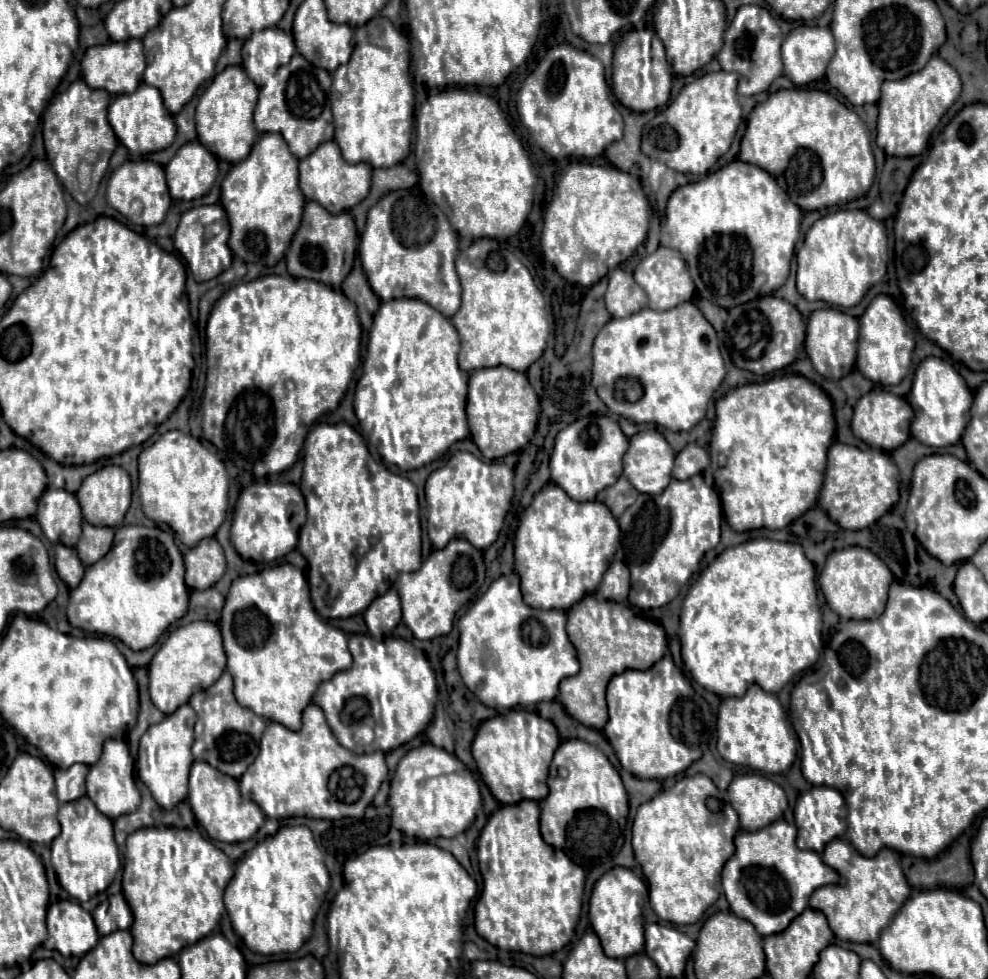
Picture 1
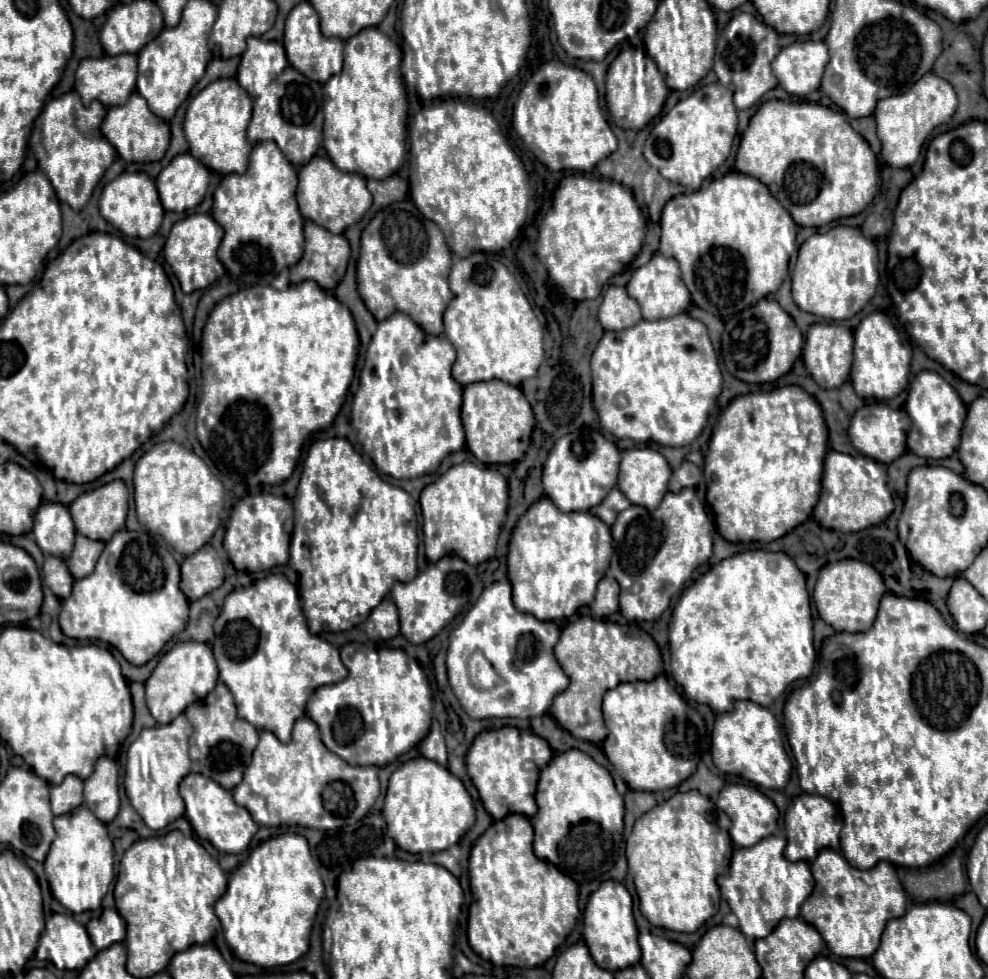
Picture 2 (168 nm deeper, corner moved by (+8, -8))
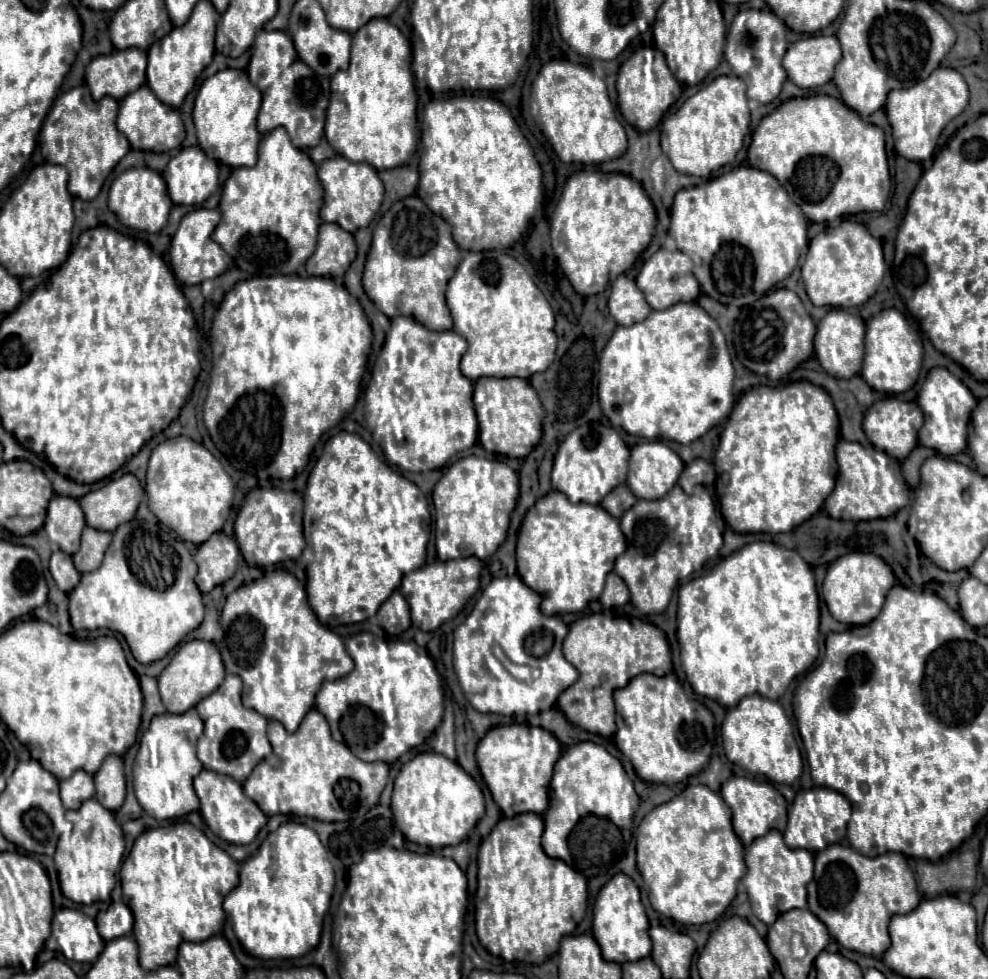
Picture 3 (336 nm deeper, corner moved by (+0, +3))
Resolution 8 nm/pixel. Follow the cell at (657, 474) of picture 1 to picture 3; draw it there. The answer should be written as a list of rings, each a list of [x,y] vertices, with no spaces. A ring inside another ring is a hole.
[[[661,441],[639,443],[631,449],[627,485],[639,499],[661,499],[683,471],[679,455]]]

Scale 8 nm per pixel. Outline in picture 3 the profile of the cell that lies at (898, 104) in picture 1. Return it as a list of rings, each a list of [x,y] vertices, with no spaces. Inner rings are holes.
[[[937,67],[927,79],[909,89],[895,89],[889,93],[885,111],[893,129],[895,149],[909,161],[927,161],[933,157],[941,129],[957,117],[969,101],[967,83],[961,73],[947,67]]]

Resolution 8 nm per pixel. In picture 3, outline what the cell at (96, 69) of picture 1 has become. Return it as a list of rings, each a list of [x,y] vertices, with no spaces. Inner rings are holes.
[[[137,47],[113,51],[109,55],[97,55],[85,69],[85,83],[95,101],[105,95],[119,101],[145,83],[145,67],[147,51]]]

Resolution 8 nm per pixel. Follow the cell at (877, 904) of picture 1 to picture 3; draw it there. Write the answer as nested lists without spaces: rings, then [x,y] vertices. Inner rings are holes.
[[[833,843],[833,847],[825,847],[825,851],[819,851],[815,855],[815,877],[809,883],[807,891],[809,891],[809,897],[807,897],[809,911],[827,925],[829,933],[845,949],[859,951],[863,955],[873,955],[873,957],[881,957],[885,949],[889,947],[889,931],[887,931],[889,919],[897,913],[913,911],[919,903],[917,883],[907,865],[905,855],[889,851],[879,857],[865,857],[853,847],[843,845],[843,843]]]

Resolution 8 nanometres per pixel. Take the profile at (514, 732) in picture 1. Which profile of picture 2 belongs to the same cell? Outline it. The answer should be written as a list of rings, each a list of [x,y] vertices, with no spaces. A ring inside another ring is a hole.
[[[505,726],[499,730],[485,730],[475,738],[473,746],[467,752],[467,772],[479,790],[485,810],[495,820],[501,820],[509,814],[523,814],[531,818],[538,811],[537,804],[533,802],[533,794],[540,773],[551,758],[553,750],[541,736],[527,730]],[[527,762],[531,762],[537,768],[525,768]]]

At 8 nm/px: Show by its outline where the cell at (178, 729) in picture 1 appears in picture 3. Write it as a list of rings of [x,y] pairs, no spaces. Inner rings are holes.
[[[195,709],[181,715],[163,713],[153,717],[149,729],[141,735],[139,753],[133,763],[133,789],[143,811],[159,821],[183,817],[199,809],[199,799],[193,791],[193,779],[203,769],[197,759],[195,745],[203,733],[203,723]]]

